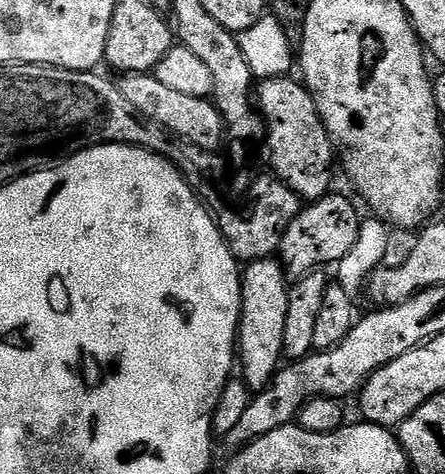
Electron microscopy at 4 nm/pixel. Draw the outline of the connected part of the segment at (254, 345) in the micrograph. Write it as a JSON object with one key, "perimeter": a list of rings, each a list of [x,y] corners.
{"perimeter":[[[276,257],[255,259],[240,272],[240,326],[236,328],[238,371],[252,393],[266,389],[285,358],[282,333],[286,330],[286,313],[290,306],[289,286],[284,266]]]}

